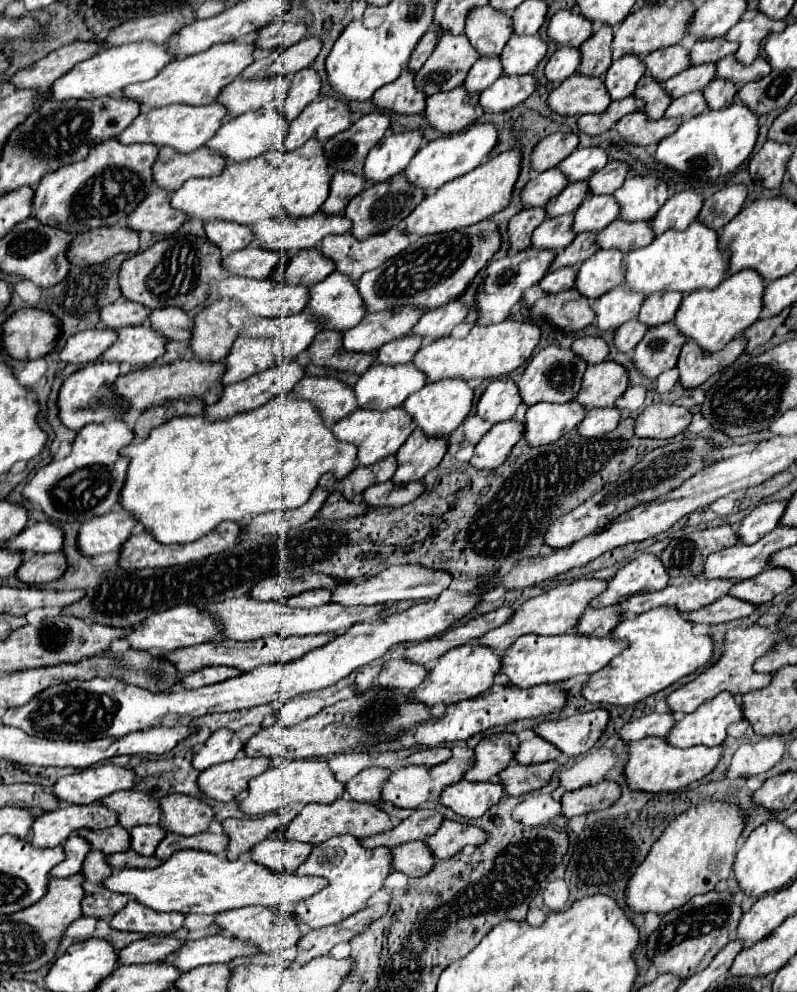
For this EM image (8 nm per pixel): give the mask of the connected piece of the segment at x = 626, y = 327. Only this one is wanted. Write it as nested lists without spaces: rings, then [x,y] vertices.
[[[631,320],[627,324],[621,324],[621,328],[615,330],[615,338],[613,344],[617,348],[617,352],[631,352],[635,348],[635,344],[645,336],[647,326],[639,324],[637,320]]]

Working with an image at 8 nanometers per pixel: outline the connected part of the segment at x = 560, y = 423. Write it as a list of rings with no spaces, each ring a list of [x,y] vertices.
[[[575,400],[565,404],[539,402],[527,408],[523,420],[523,438],[531,448],[551,444],[575,428],[583,420],[585,410]]]

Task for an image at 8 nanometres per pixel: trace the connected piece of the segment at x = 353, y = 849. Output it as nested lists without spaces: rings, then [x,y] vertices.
[[[353,834],[335,836],[331,840],[325,840],[323,844],[317,844],[309,858],[297,868],[299,876],[323,876],[329,880],[329,886],[325,886],[321,892],[313,894],[307,900],[297,902],[293,908],[295,918],[299,924],[305,924],[309,928],[323,928],[329,924],[337,924],[345,920],[347,916],[359,912],[365,902],[383,888],[385,878],[393,870],[393,854],[391,848],[379,846],[379,848],[365,848],[359,838]]]

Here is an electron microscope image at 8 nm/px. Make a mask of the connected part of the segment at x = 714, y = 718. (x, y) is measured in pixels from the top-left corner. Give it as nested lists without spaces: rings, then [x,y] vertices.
[[[721,692],[713,700],[701,704],[695,712],[677,720],[667,740],[679,748],[695,744],[717,746],[727,738],[727,728],[743,718],[741,698],[731,692]]]

